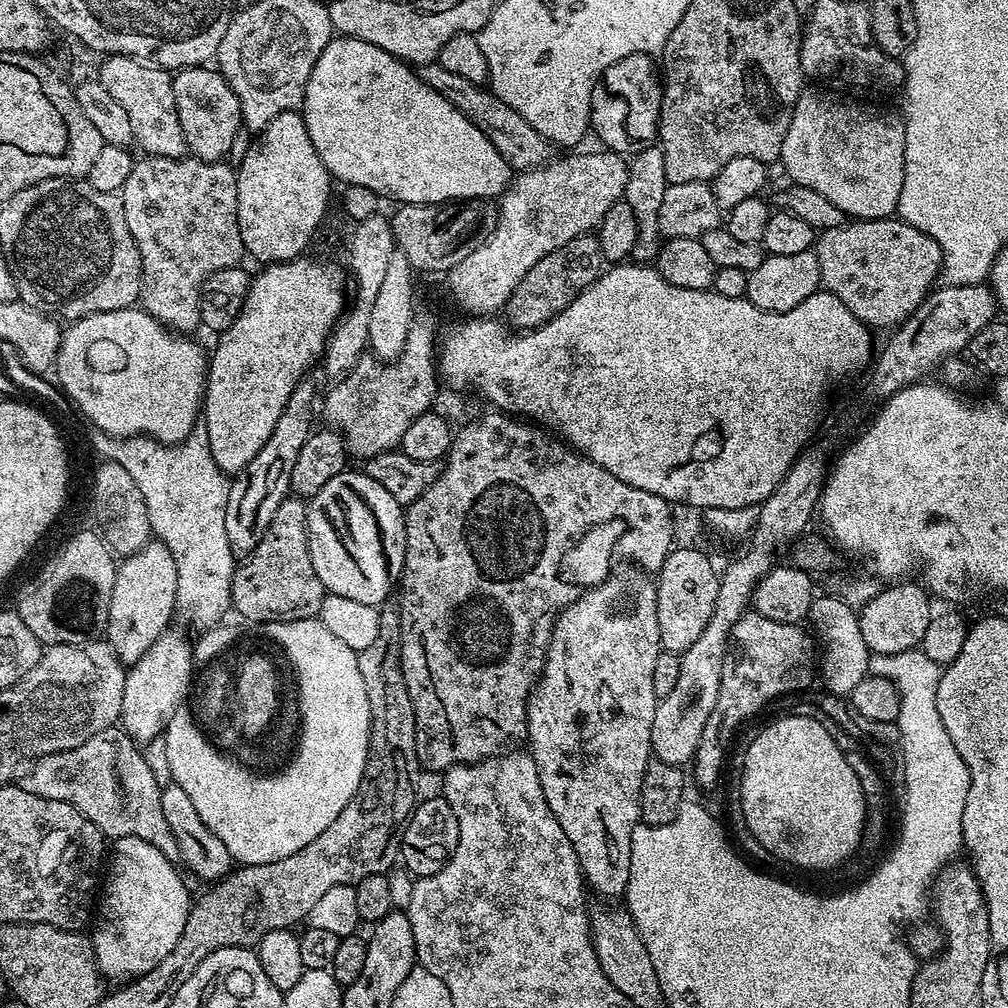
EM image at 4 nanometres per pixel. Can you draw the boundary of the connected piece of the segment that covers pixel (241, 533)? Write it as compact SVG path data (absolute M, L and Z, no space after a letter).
M308 378L301 380L294 394L290 394L290 402L286 402L286 410L282 418L278 418L278 426L274 426L266 446L250 458L242 471L231 477L226 498L226 542L230 544L233 557L243 558L252 553L262 534L266 534L266 526L270 526L274 510L289 499L294 462L298 459L298 450L302 450L306 438L313 431L312 411L318 408L316 388L310 381Z

